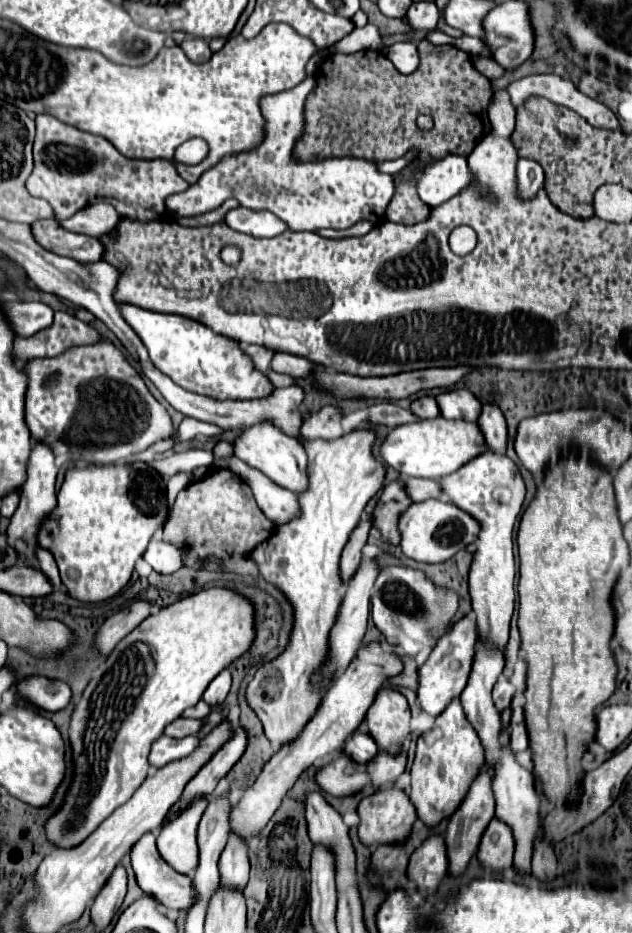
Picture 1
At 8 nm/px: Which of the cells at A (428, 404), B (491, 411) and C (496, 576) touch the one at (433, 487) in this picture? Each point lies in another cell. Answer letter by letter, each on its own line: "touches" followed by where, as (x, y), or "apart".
A: apart
B: apart
C: touches (461, 509)

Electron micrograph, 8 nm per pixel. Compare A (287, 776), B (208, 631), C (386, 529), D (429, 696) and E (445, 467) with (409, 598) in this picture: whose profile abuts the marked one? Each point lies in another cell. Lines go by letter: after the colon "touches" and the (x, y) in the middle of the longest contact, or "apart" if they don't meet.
A: touches (397, 651)
B: apart
C: apart
D: touches (441, 635)
E: apart

